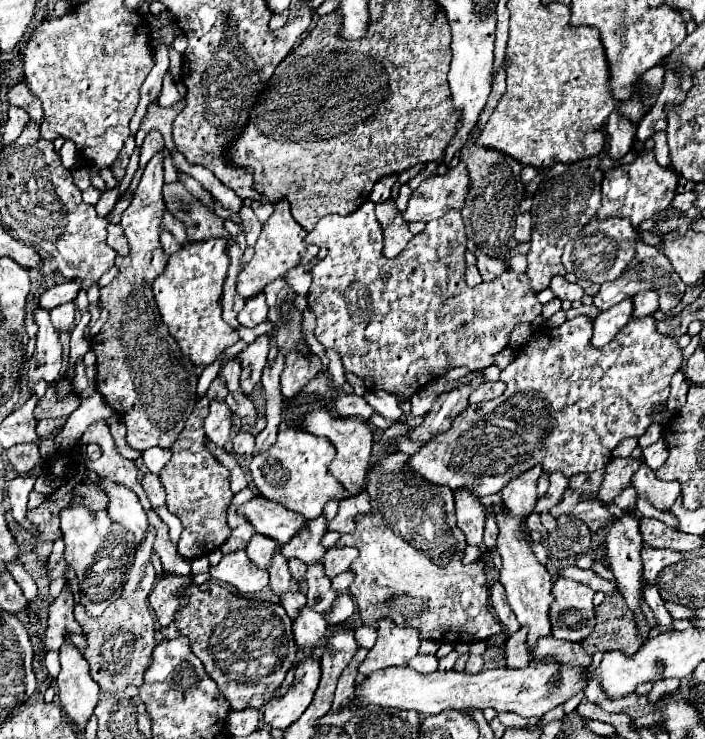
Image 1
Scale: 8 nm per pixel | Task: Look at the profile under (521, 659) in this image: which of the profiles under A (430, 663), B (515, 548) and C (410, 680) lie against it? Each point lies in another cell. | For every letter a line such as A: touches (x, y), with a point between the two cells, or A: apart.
A: apart
B: touches (525, 641)
C: touches (519, 668)

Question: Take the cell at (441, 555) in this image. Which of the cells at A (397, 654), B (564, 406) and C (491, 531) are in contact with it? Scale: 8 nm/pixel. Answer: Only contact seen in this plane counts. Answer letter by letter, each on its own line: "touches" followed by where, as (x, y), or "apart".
A: touches (398, 625)
B: touches (423, 478)
C: apart

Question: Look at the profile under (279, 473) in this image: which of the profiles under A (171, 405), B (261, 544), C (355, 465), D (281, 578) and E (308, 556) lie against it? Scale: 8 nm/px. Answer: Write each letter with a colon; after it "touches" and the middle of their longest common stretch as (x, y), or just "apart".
A: apart
B: apart
C: touches (331, 460)
D: apart
E: touches (314, 518)

